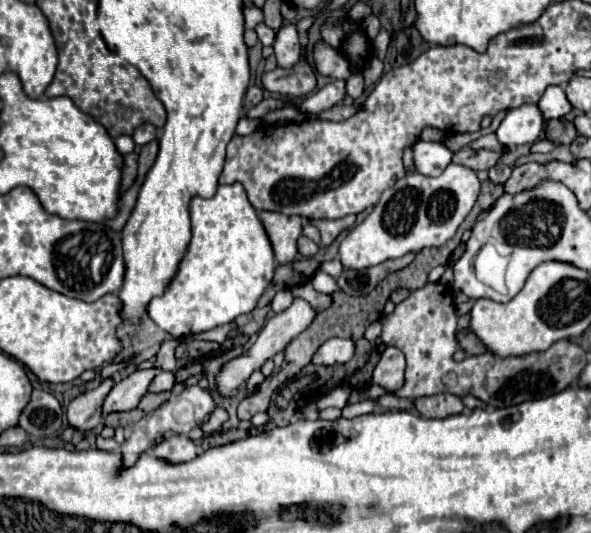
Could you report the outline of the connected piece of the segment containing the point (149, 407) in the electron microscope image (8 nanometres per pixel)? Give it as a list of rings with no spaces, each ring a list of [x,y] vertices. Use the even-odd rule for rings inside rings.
[[[164,391],[164,393],[146,393],[144,399],[142,399],[140,405],[138,405],[138,411],[142,411],[144,415],[148,415],[148,413],[152,413],[156,407],[160,407],[168,397],[170,397],[168,391]]]

